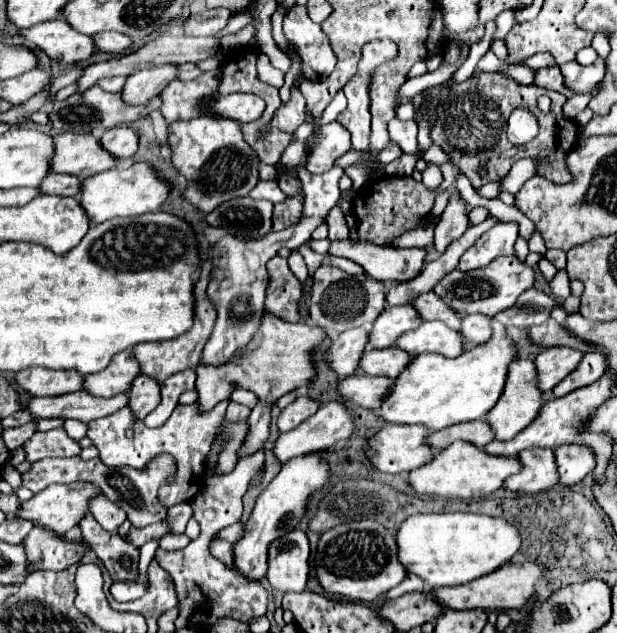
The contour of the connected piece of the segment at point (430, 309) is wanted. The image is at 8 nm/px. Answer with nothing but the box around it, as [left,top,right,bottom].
[412,292,462,330]

